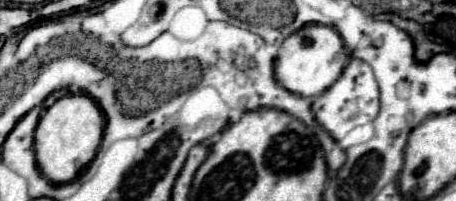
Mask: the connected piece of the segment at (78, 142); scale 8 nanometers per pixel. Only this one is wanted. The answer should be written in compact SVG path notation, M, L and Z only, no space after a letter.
M66 95L60 97L52 107L46 109L36 127L36 161L40 171L52 183L68 183L76 179L96 155L102 141L104 115L98 103L88 95Z

